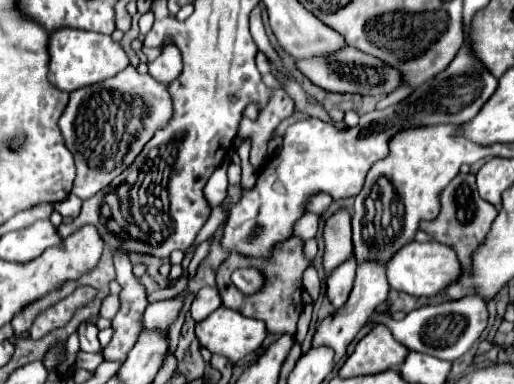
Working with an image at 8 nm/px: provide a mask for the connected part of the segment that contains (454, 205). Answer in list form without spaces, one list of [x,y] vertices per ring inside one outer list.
[[[458,174],[458,176],[444,188],[444,192],[440,194],[440,204],[442,204],[440,216],[438,216],[436,220],[432,220],[432,224],[422,224],[420,228],[426,230],[428,234],[432,234],[438,242],[456,248],[462,266],[472,268],[472,266],[470,266],[470,264],[472,264],[472,256],[474,256],[476,248],[484,242],[484,238],[488,236],[490,226],[492,226],[492,222],[494,222],[496,216],[498,216],[498,210],[496,210],[492,204],[488,204],[486,200],[482,200],[482,198],[478,196],[474,174]]]

